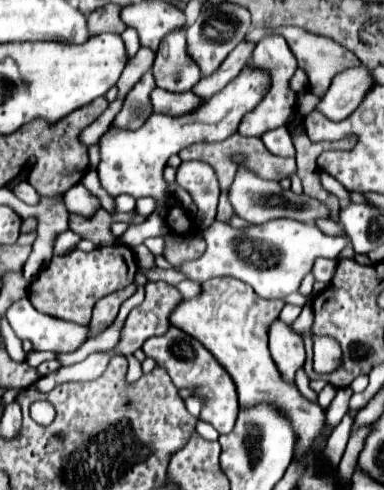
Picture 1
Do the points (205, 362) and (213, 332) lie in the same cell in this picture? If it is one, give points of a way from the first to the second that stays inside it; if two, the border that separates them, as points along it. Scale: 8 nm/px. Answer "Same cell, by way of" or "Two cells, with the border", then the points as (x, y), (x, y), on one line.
Two cells, with the border (170, 325), (178, 327), (180, 330), (191, 335), (191, 337), (195, 337), (225, 367), (226, 372), (234, 379), (240, 407)

